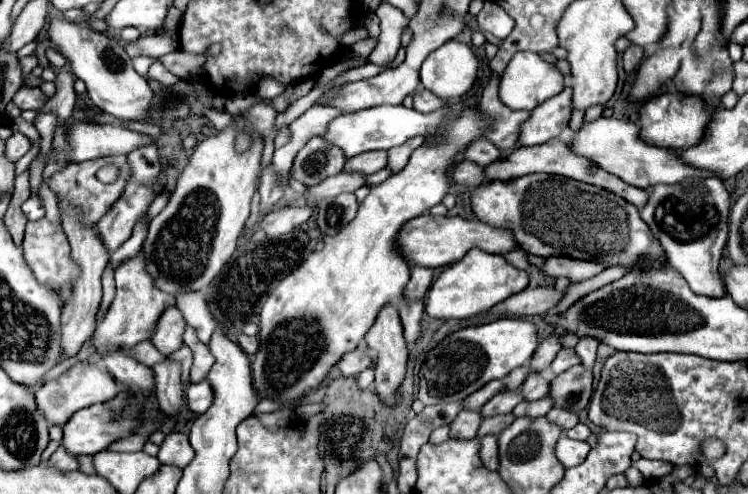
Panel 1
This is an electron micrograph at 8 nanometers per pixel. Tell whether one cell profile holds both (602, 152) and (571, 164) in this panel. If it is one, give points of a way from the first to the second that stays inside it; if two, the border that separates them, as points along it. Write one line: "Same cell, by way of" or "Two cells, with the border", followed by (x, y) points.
Two cells, with the border (567, 139), (568, 146), (575, 155), (590, 159), (597, 167), (602, 167), (607, 173), (616, 175), (619, 179), (633, 187), (649, 190)

